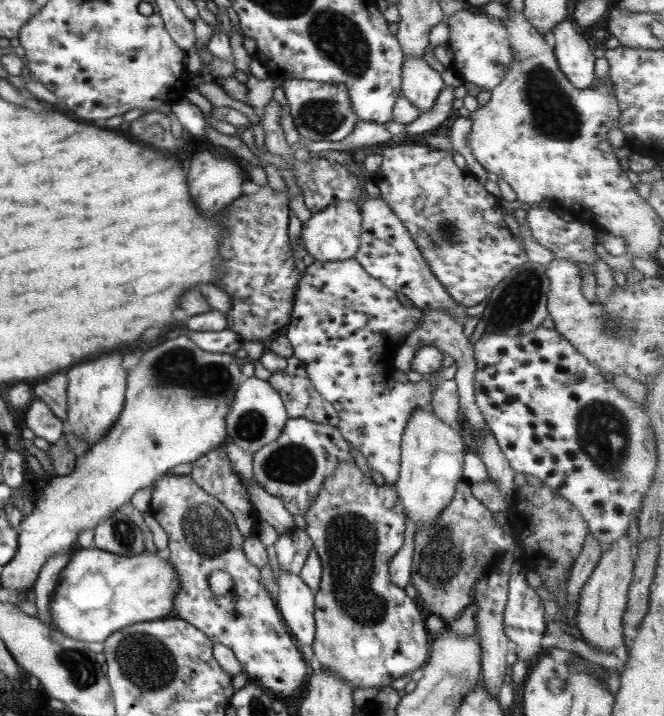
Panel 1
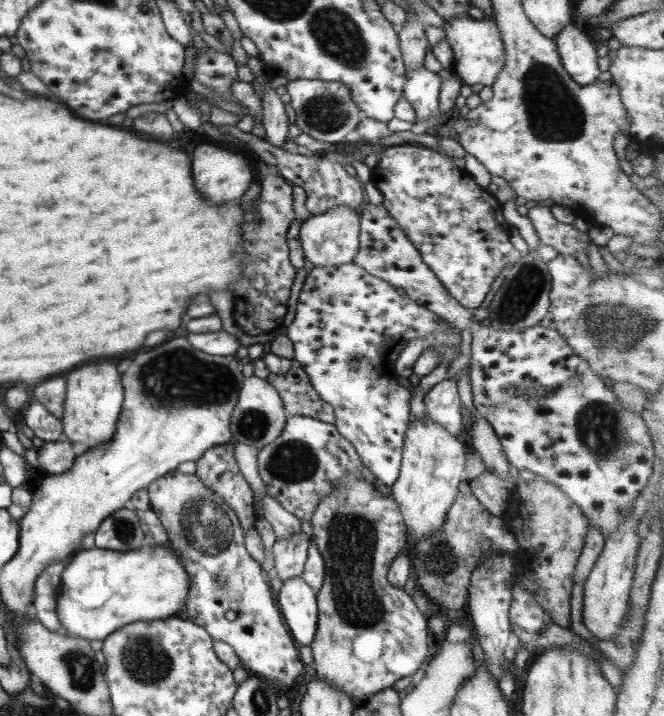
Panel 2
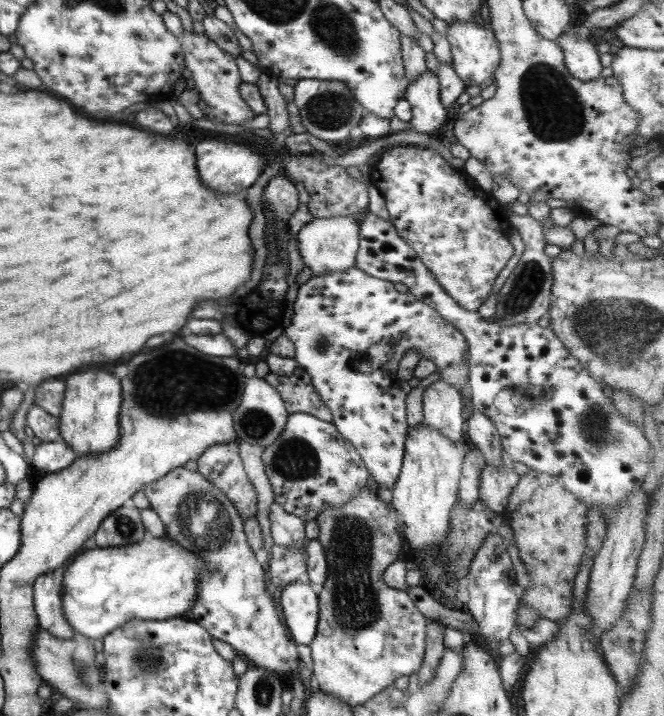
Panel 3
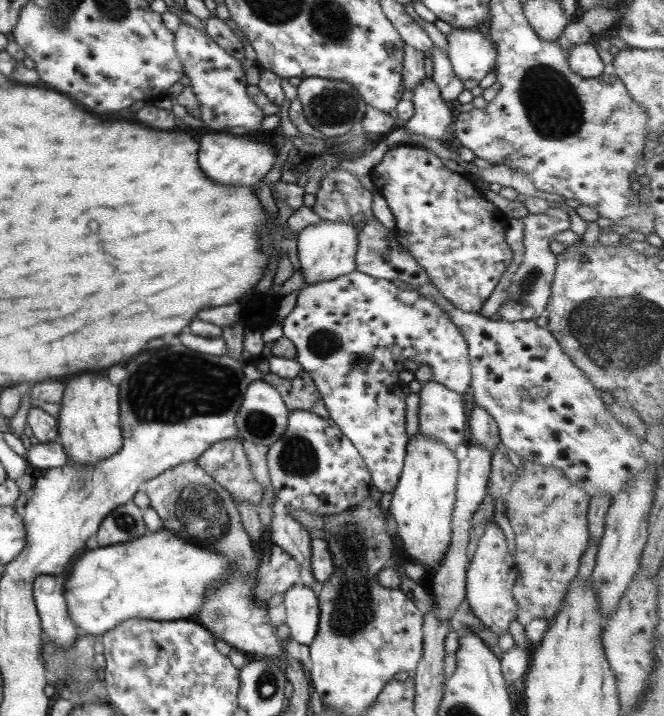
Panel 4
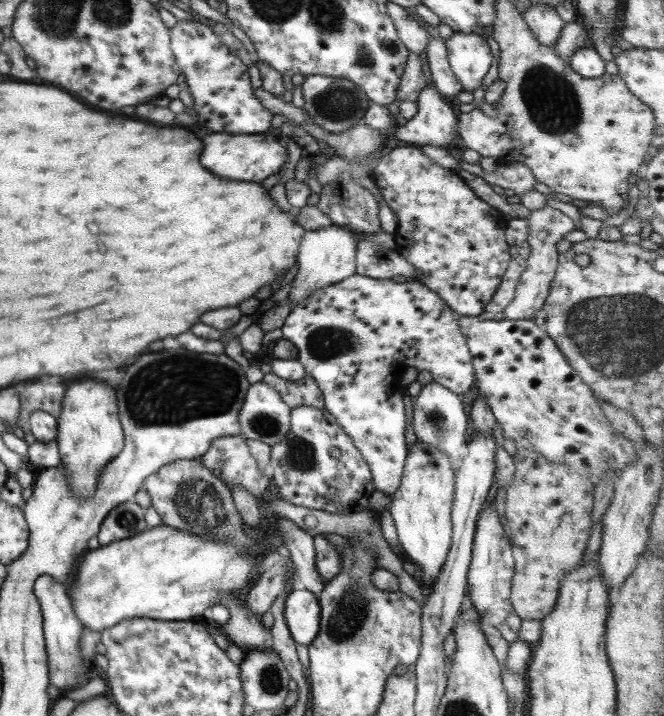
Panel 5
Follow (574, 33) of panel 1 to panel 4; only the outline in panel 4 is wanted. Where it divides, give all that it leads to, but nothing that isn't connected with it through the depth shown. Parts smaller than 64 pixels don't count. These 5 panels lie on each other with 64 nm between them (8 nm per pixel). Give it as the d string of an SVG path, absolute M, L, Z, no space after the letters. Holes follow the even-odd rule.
M591 43L572 45L566 52L570 69L584 79L599 78L605 67L599 53Z

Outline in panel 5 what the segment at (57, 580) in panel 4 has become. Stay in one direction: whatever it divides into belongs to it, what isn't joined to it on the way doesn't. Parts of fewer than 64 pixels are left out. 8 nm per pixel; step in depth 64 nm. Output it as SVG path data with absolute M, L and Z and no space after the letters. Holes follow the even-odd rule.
M44 575L35 581L33 590L42 606L42 617L44 617L45 649L49 658L49 684L68 693L69 696L78 695L82 686L94 673L92 663L86 662L79 656L80 637L84 627L76 618L64 584L56 583L54 578Z

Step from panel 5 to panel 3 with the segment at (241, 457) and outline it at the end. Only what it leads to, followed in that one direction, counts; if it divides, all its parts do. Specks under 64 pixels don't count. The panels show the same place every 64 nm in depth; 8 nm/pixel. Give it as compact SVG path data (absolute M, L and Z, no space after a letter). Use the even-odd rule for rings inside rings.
M237 440L209 446L197 460L197 471L226 495L242 520L256 517L256 491L244 471Z

